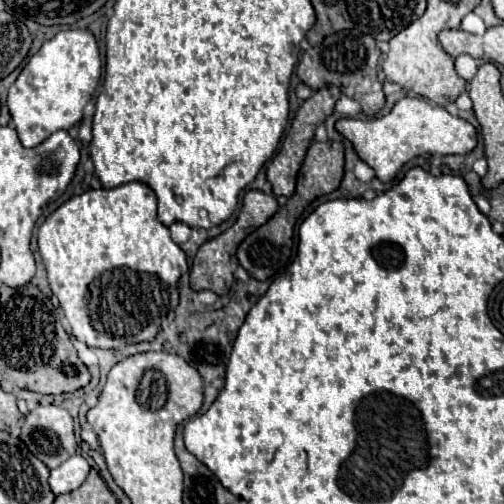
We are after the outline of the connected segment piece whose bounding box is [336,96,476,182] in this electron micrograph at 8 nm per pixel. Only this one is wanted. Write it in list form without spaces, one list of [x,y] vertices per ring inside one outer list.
[[[420,96],[398,100],[394,108],[380,118],[340,118],[336,122],[336,130],[352,142],[360,160],[364,160],[376,172],[376,178],[380,182],[390,182],[396,176],[396,172],[416,156],[434,152],[468,154],[476,146],[476,128],[470,122],[448,114],[442,106]]]

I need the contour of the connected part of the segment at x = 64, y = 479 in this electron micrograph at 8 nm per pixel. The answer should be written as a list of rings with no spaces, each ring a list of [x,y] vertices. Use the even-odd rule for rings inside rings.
[[[74,454],[70,456],[66,462],[62,462],[62,466],[50,470],[50,488],[54,496],[66,494],[76,490],[88,476],[90,464],[86,462],[86,458]]]

